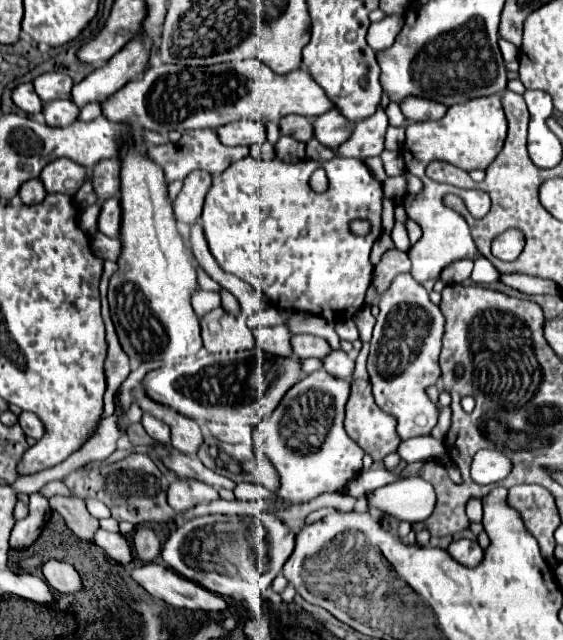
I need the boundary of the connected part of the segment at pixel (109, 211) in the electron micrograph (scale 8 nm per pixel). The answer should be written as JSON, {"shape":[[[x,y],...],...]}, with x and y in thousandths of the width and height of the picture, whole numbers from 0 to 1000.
{"shape":[[[194,309],[179,322],[176,334],[176,359],[190,369],[211,369],[215,363],[215,313]]]}

